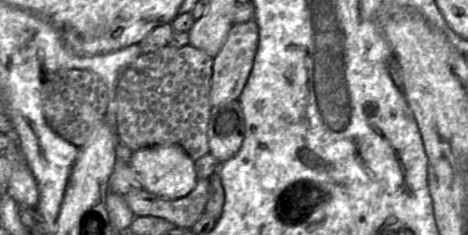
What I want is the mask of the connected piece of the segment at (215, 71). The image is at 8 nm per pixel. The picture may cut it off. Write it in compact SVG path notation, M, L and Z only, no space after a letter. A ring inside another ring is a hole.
M254 20L233 24L226 40L213 57L210 87L211 108L238 100L251 72L259 39L258 25Z

